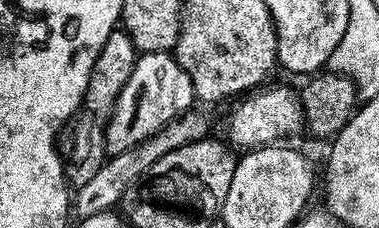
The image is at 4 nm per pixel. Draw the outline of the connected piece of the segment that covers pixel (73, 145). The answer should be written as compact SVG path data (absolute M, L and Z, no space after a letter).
M115 30L108 34L108 42L104 42L104 50L100 50L100 58L96 58L96 66L92 66L92 74L88 78L88 90L82 99L81 111L72 121L74 133L70 136L70 149L64 152L64 167L66 182L71 189L92 182L92 177L98 173L100 166L104 166L108 159L106 150L106 127L114 109L116 98L120 90L124 90L124 82L132 78L134 63L138 61L140 53L134 47L132 38L125 30Z

